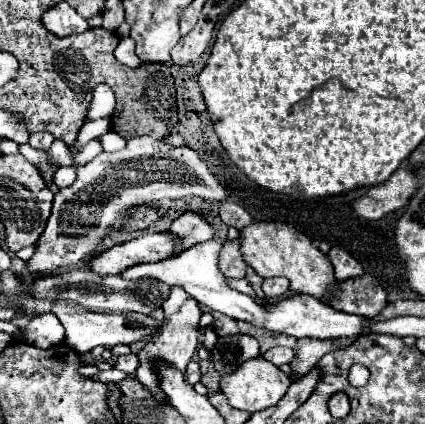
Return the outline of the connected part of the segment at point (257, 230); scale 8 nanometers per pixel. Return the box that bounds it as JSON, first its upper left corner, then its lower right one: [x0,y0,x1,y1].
[241,222,339,304]

